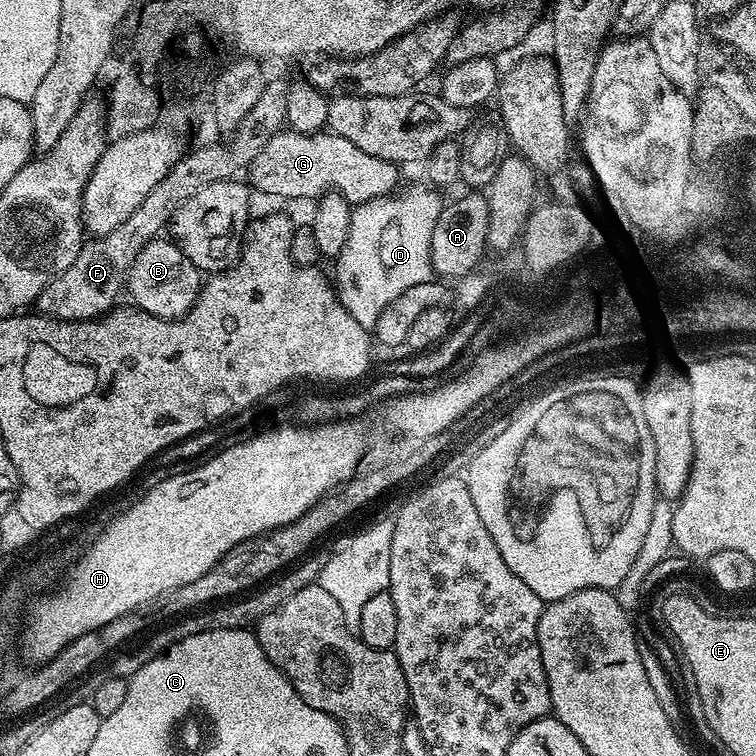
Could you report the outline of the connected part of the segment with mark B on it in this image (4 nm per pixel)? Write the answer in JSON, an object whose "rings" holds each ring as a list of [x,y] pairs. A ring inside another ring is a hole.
{"rings":[[[168,238],[151,240],[135,258],[126,277],[126,292],[132,295],[131,303],[163,320],[181,320],[199,298],[201,287],[200,269]]]}

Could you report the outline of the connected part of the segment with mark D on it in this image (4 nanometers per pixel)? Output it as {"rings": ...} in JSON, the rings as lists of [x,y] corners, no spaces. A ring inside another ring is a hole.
{"rings":[[[424,188],[379,196],[351,209],[348,237],[334,260],[334,287],[344,309],[360,324],[375,325],[382,310],[386,310],[402,290],[410,290],[410,286],[434,279],[430,238],[434,234],[434,222],[440,213],[442,200],[436,197],[439,195],[435,191]]]}

